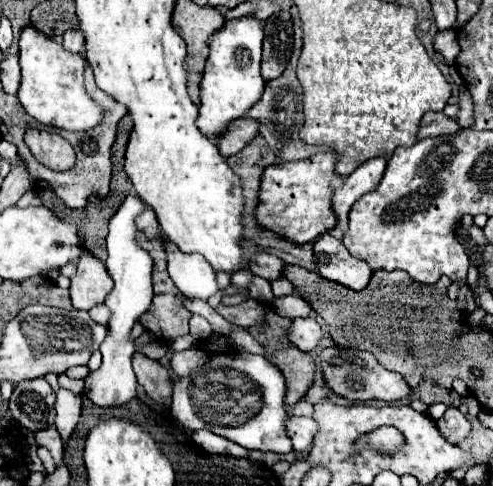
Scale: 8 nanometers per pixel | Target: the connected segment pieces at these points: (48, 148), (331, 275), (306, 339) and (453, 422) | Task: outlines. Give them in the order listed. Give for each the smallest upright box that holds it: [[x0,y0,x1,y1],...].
[[24,129,76,171],[314,233,372,291],[290,317,324,351],[436,407,472,445]]

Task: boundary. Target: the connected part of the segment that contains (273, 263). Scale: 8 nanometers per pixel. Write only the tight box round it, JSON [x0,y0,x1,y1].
[250,253,284,281]

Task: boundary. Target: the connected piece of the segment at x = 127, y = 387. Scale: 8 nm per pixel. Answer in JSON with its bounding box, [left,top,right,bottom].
[84,195,154,407]

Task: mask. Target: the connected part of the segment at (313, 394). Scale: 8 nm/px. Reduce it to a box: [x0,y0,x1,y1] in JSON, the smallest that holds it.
[306,383,330,403]

